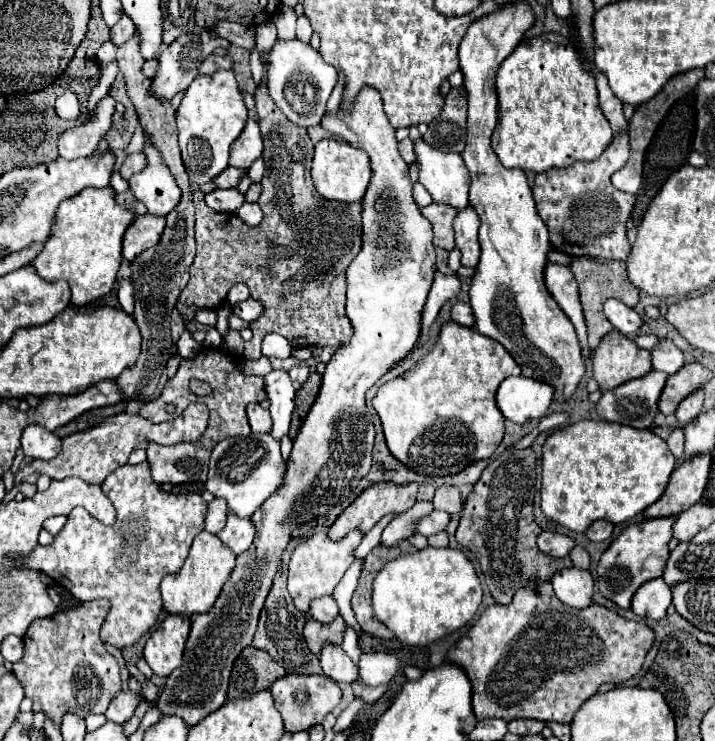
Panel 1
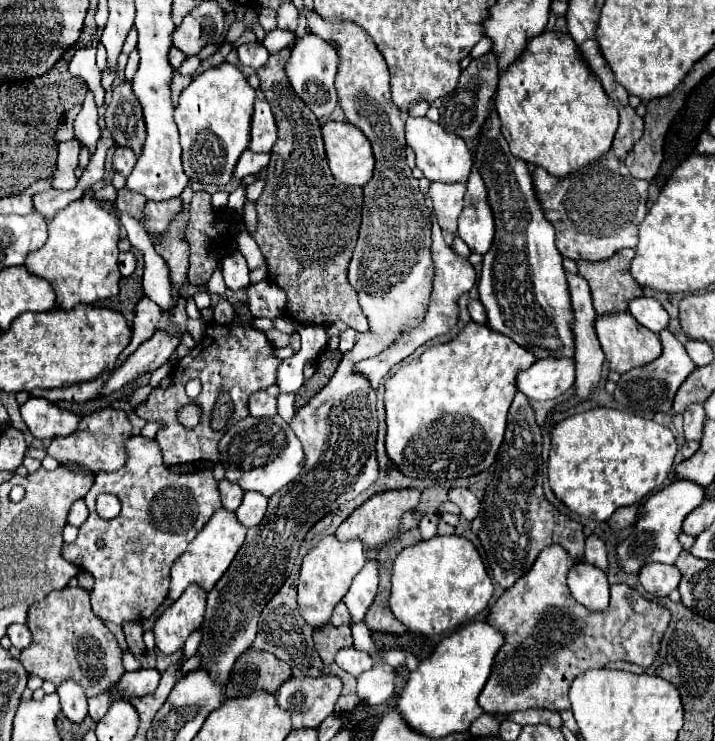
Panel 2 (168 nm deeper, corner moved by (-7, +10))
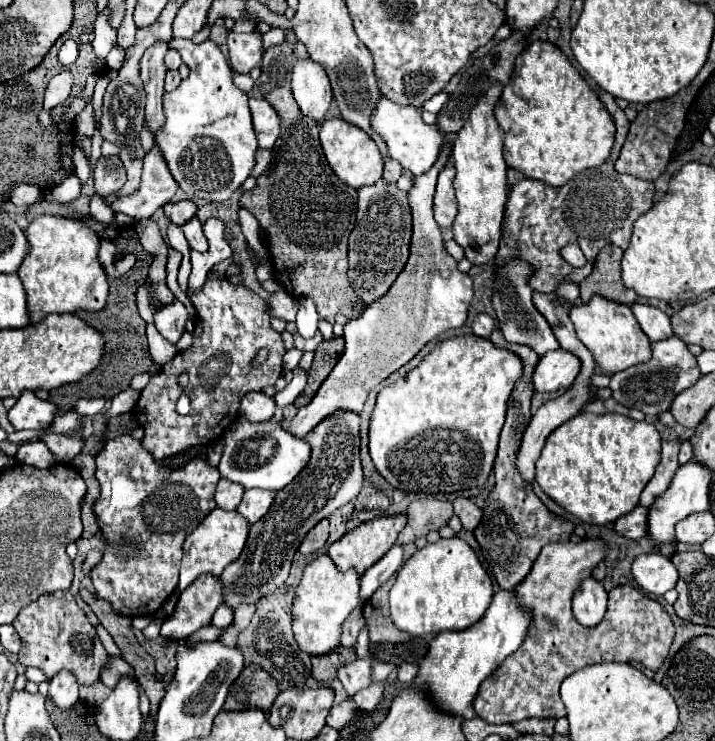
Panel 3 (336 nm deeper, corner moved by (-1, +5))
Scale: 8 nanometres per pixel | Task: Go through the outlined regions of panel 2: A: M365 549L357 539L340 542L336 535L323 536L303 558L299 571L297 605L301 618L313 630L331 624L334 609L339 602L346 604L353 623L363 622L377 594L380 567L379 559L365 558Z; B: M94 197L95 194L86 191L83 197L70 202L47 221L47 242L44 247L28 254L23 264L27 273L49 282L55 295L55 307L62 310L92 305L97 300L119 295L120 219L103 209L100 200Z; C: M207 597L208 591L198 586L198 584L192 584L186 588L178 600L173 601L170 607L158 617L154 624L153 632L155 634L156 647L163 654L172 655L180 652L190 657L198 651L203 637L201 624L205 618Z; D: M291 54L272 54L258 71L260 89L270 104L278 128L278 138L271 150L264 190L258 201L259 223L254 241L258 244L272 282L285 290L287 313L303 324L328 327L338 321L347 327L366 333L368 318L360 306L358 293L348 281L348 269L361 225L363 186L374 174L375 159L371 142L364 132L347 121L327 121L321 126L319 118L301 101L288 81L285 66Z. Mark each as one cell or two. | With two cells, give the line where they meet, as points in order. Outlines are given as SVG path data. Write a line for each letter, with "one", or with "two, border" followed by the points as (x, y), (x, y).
A: two, border (367, 560), (353, 578), (342, 599), (343, 601)
B: one
C: two, border (200, 627), (186, 639), (182, 649), (179, 651)
D: two, border (321, 126), (324, 151), (331, 173), (344, 184), (362, 187)

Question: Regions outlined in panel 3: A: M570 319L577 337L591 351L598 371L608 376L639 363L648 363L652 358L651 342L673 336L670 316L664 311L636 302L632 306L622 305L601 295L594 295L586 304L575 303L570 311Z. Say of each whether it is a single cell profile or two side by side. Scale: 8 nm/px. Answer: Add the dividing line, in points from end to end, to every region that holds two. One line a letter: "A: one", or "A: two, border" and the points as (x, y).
A: two, border (630, 306), (629, 308), (640, 329), (651, 341)

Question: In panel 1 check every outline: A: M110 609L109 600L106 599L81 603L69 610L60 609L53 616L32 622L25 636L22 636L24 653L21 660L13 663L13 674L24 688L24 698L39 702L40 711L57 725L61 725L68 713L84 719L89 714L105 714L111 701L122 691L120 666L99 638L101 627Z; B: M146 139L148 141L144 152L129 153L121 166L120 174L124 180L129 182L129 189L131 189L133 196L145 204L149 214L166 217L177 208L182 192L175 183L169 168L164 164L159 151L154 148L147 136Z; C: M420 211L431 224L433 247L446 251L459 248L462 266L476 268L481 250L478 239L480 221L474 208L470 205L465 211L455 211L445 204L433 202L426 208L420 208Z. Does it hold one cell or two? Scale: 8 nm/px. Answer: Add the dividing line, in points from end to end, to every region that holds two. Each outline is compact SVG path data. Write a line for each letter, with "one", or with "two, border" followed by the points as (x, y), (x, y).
A: one
B: two, border (144, 152), (147, 160), (146, 165), (128, 180)
C: two, border (458, 211), (452, 222), (456, 246)

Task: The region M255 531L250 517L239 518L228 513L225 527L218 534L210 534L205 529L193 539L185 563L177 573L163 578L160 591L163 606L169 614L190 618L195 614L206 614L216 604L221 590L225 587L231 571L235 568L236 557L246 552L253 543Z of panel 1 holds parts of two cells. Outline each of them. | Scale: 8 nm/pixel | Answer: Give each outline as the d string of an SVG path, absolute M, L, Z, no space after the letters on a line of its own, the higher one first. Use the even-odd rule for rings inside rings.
M229 512L225 527L216 535L217 539L229 548L230 553L237 557L250 548L255 537L255 531L250 517L239 518Z
M205 529L193 539L191 549L185 563L177 573L163 578L160 591L163 606L169 614L190 618L195 614L206 614L216 604L221 590L225 587L231 571L235 568L236 556L230 553L216 534L210 534Z

